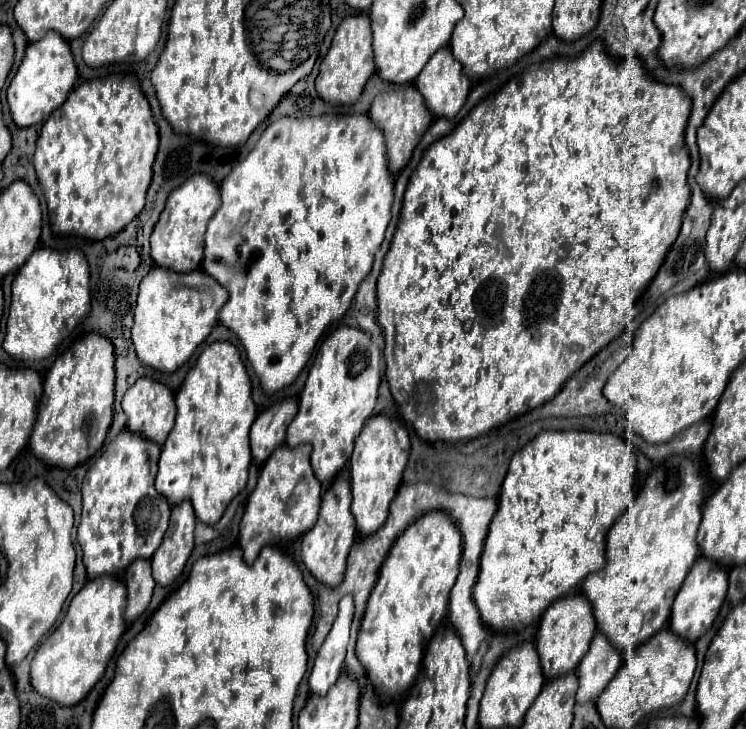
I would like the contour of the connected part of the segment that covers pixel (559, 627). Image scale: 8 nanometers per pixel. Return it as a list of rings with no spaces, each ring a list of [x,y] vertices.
[[[566,596],[554,600],[546,614],[542,616],[538,634],[536,634],[536,650],[540,656],[544,678],[552,680],[558,676],[564,676],[566,672],[574,672],[584,658],[592,636],[596,634],[594,626],[594,614],[590,614],[590,602],[586,602],[584,596]]]

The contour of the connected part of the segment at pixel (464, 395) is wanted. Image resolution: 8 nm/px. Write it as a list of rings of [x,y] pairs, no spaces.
[[[596,40],[576,58],[554,58],[530,66],[484,98],[462,124],[424,152],[424,158],[410,176],[400,222],[384,258],[376,292],[378,324],[386,338],[384,360],[390,392],[400,416],[404,420],[414,420],[414,428],[424,442],[472,440],[530,408],[542,406],[552,400],[564,382],[600,348],[622,334],[630,322],[628,312],[632,304],[652,282],[668,248],[676,240],[690,202],[690,186],[686,180],[690,156],[682,142],[688,116],[690,98],[686,98],[678,86],[654,82],[644,72],[642,64],[634,60],[626,60],[624,64],[614,62],[604,50],[604,44]]]

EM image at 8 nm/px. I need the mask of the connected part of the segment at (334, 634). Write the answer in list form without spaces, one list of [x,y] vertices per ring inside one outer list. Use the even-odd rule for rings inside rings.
[[[342,598],[338,618],[334,620],[334,626],[332,626],[330,634],[326,636],[326,640],[316,656],[314,668],[310,672],[310,678],[308,678],[310,694],[320,694],[320,696],[326,694],[330,690],[330,686],[342,674],[342,664],[344,664],[346,646],[348,646],[348,638],[350,638],[352,616],[354,616],[352,598]]]

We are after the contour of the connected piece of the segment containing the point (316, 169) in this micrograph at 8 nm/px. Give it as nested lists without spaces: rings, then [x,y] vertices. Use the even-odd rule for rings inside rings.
[[[324,114],[316,118],[280,118],[272,122],[260,136],[254,150],[240,162],[220,184],[220,208],[212,216],[208,230],[206,230],[206,244],[204,244],[204,260],[202,270],[220,282],[228,290],[228,302],[220,308],[218,320],[226,328],[230,328],[246,348],[248,360],[260,380],[260,388],[266,396],[290,386],[298,374],[304,370],[306,362],[310,360],[322,332],[336,320],[344,316],[350,308],[352,298],[358,290],[358,284],[366,278],[372,268],[374,254],[384,240],[386,226],[390,222],[390,208],[392,208],[392,190],[394,178],[390,170],[386,170],[386,150],[382,150],[382,132],[376,126],[370,126],[366,114]]]

